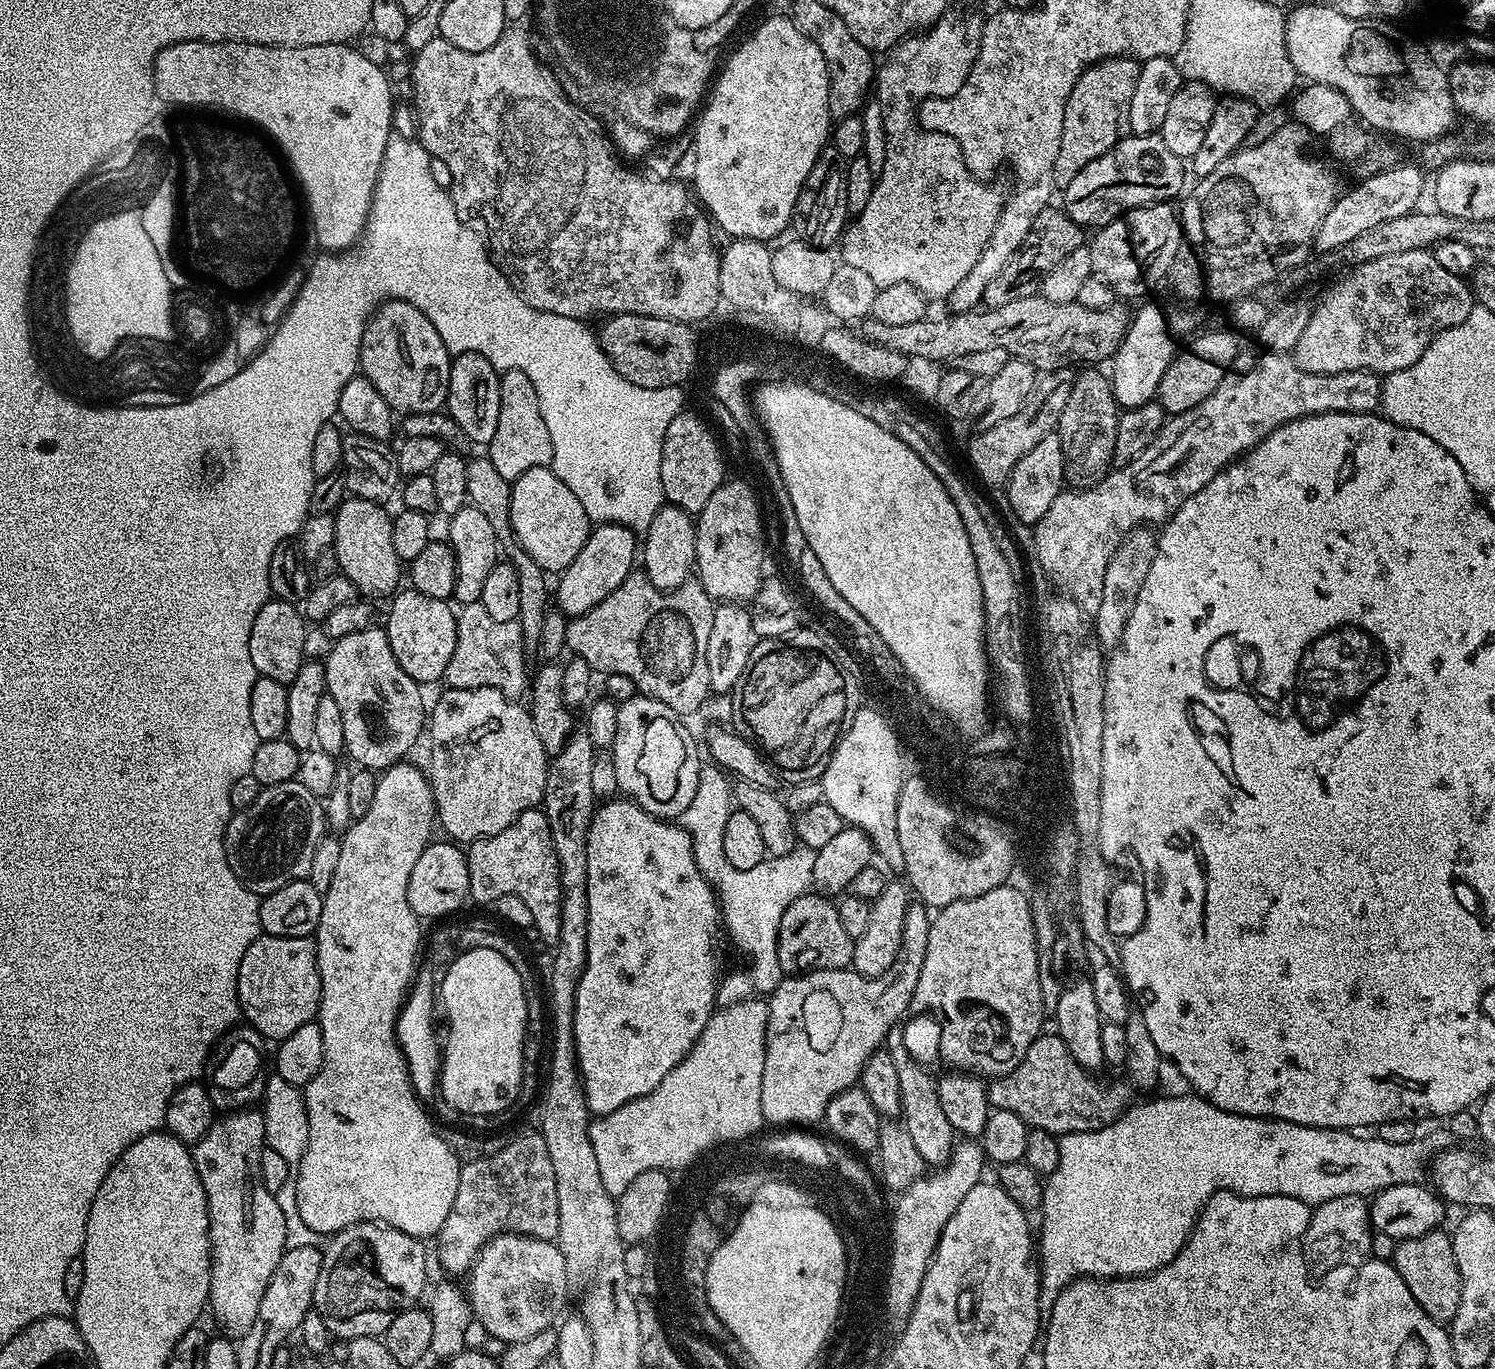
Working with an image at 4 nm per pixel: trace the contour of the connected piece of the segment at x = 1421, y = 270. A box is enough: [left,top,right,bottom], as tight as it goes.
[1294,249,1474,376]

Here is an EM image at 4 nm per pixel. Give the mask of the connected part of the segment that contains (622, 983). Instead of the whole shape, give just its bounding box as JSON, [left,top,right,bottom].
[573,798,722,1117]

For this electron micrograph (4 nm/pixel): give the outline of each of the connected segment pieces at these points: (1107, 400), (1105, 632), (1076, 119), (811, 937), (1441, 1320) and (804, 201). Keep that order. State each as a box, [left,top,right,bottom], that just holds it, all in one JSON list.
[[1058,370,1119,490],[1094,526,1157,650],[1052,56,1141,190],[778,894,854,974],[1391,1230,1462,1325],[791,150,850,250]]

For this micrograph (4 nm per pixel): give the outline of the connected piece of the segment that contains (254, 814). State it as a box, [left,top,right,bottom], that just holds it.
[224,779,326,897]

